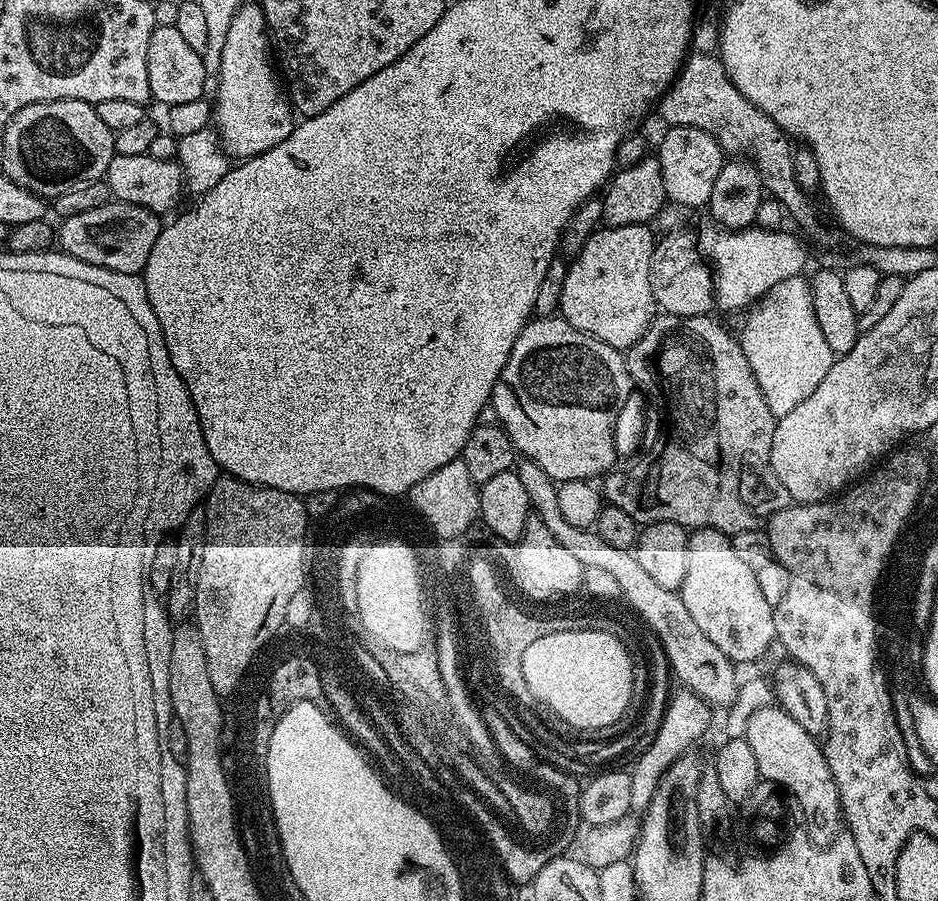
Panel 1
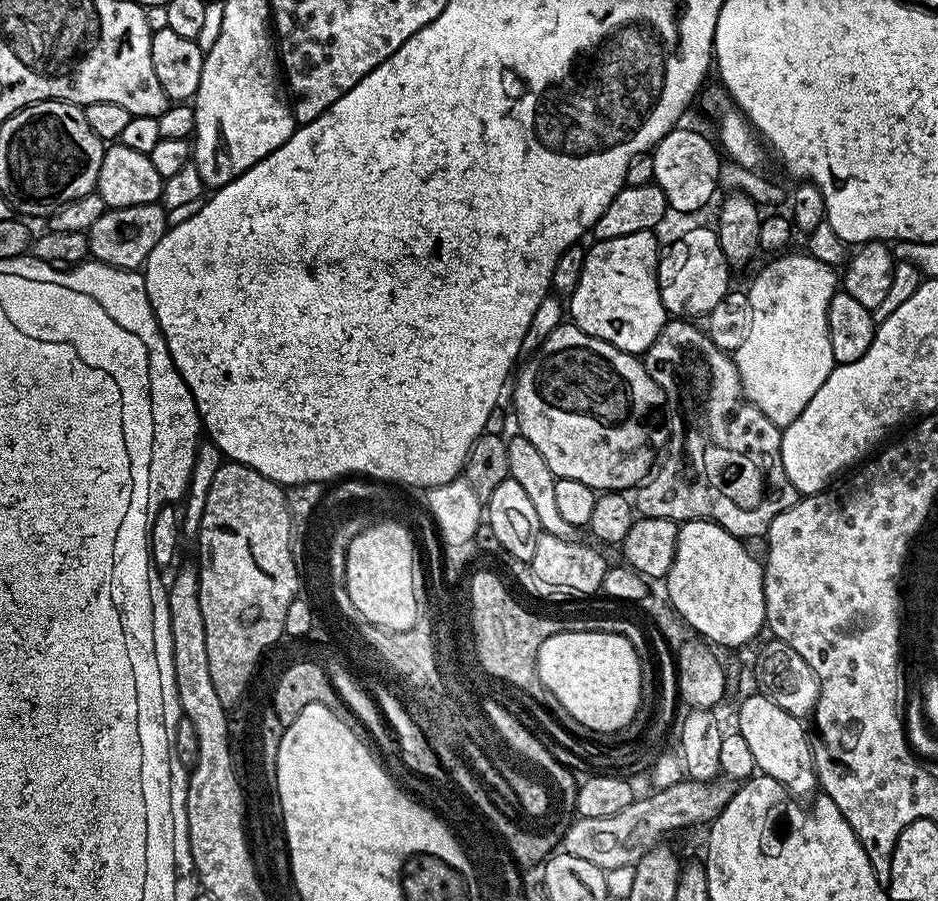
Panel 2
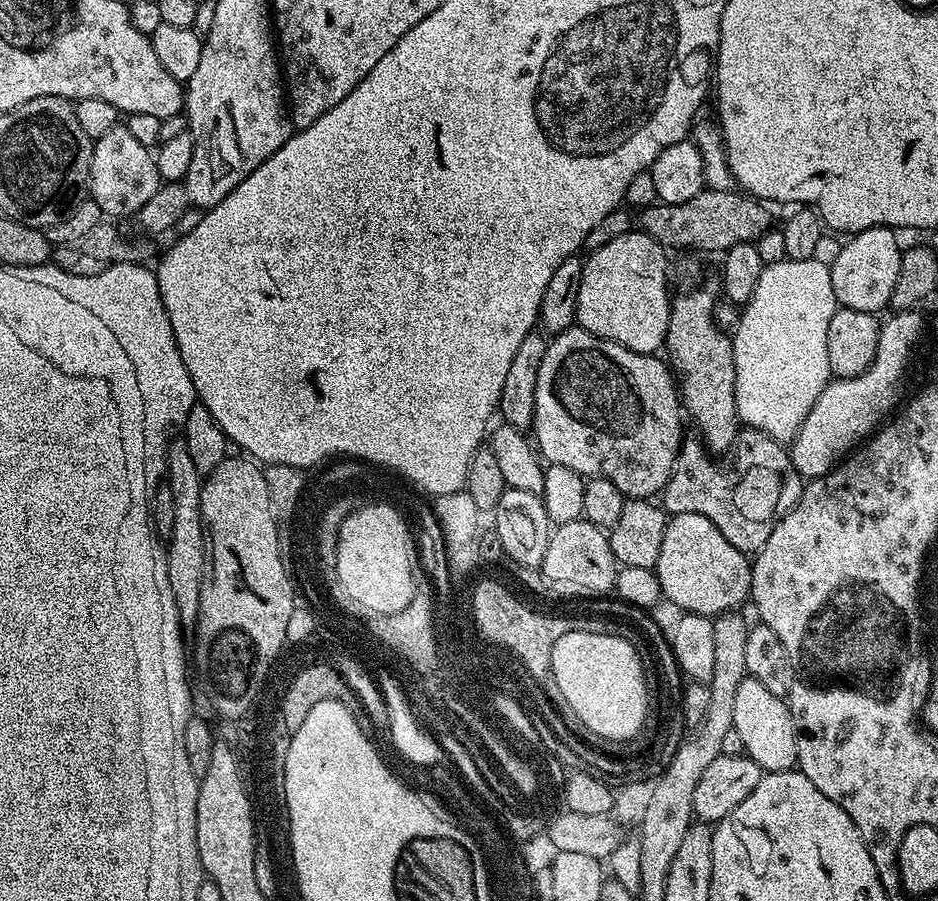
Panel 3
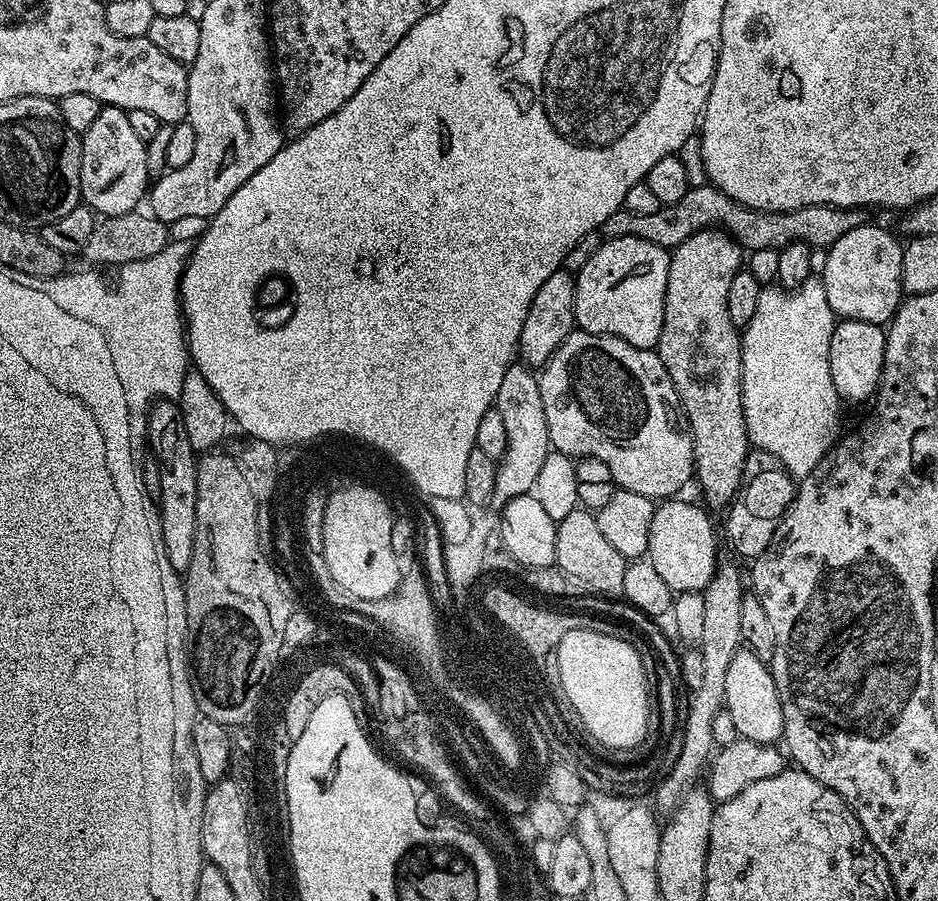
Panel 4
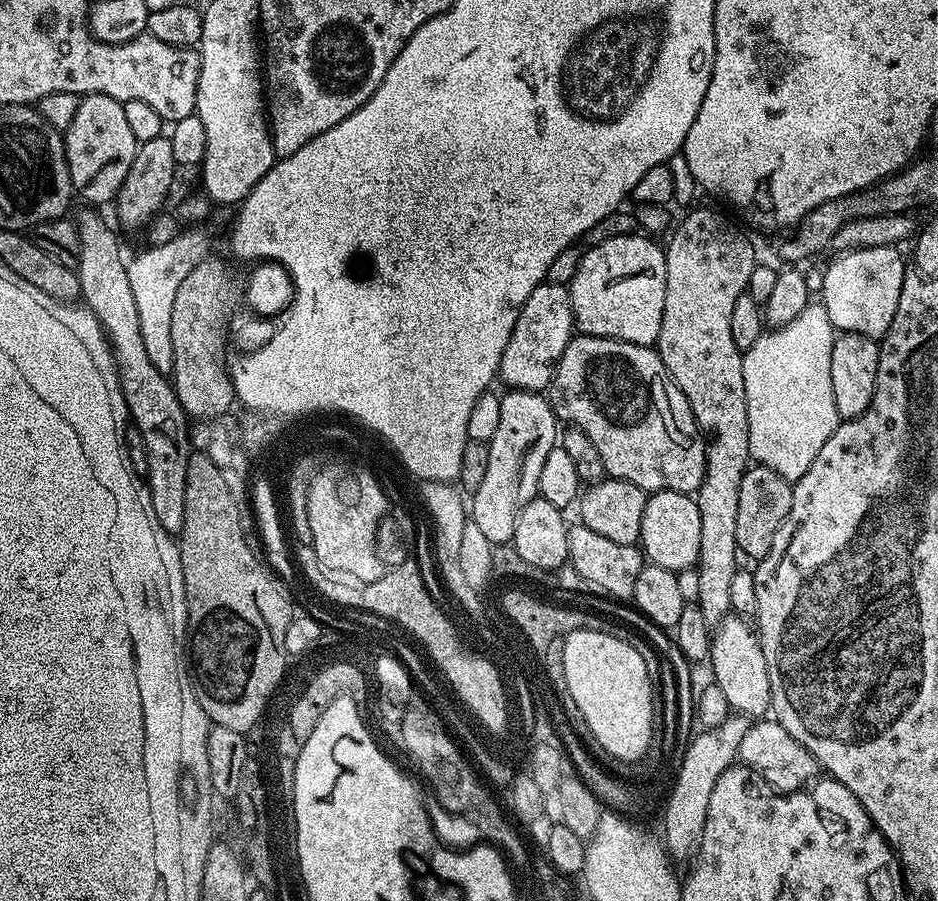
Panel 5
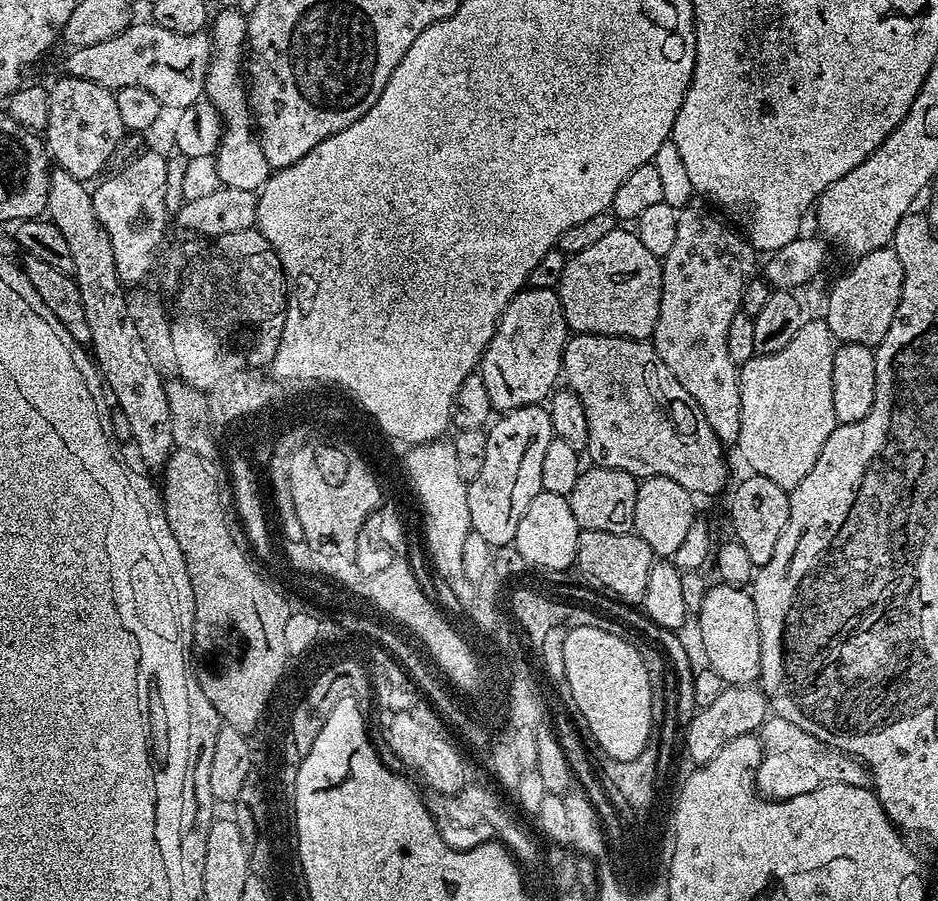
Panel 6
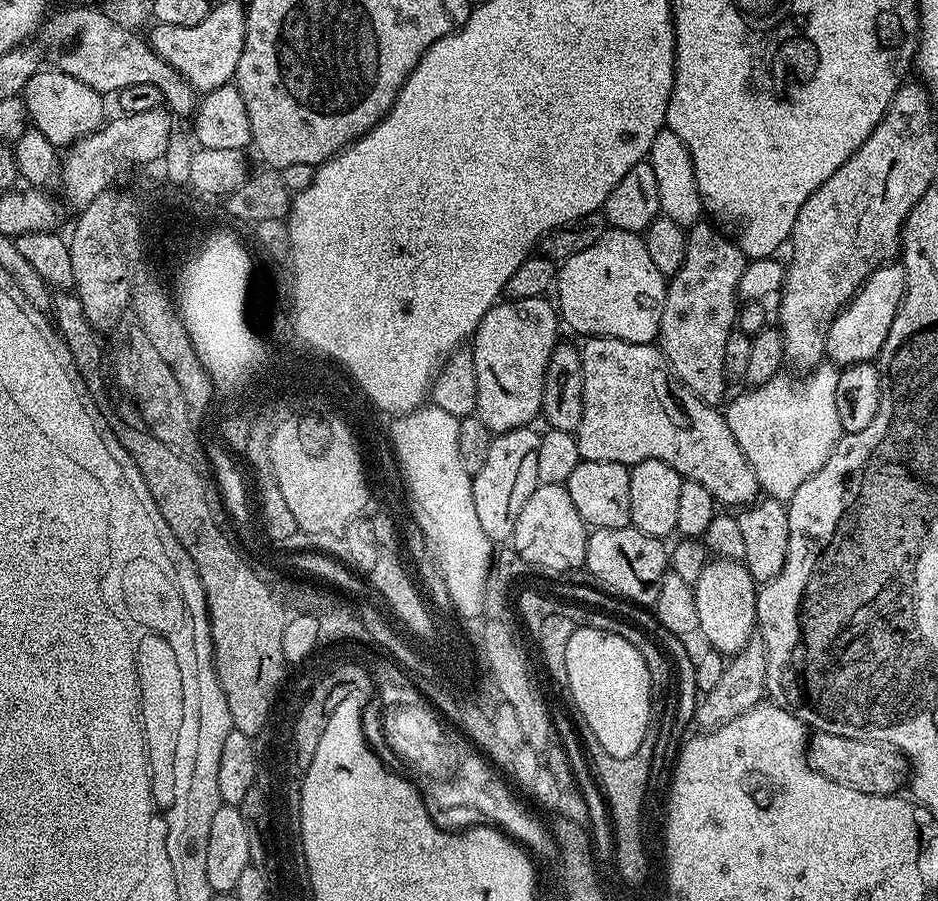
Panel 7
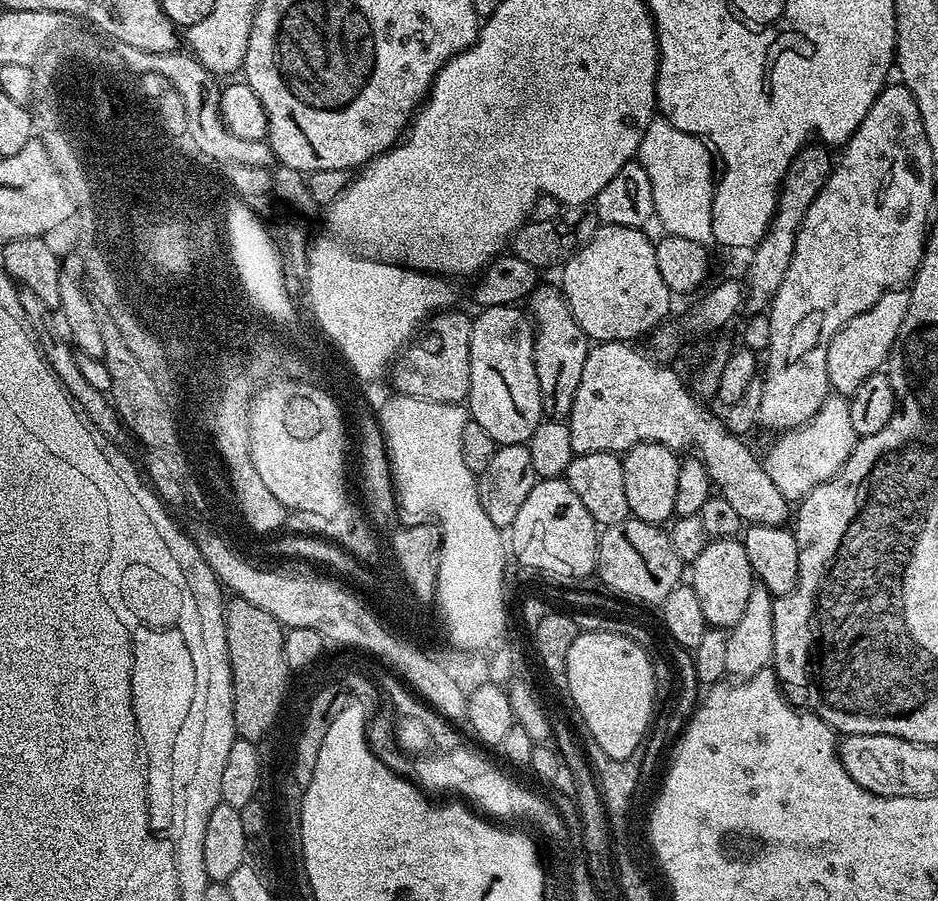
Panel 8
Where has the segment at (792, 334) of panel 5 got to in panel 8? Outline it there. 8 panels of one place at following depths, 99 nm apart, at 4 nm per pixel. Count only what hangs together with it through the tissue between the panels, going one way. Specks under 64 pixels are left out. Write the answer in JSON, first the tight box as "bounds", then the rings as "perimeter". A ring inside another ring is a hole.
{"bounds":[764,394,858,502],"perimeter":[[[830,394],[826,402],[801,428],[793,428],[781,433],[770,448],[767,456],[764,456],[764,465],[775,486],[790,502],[803,500],[810,490],[822,486],[850,458],[858,437],[854,425],[850,422],[850,406],[848,400],[839,394]]]}

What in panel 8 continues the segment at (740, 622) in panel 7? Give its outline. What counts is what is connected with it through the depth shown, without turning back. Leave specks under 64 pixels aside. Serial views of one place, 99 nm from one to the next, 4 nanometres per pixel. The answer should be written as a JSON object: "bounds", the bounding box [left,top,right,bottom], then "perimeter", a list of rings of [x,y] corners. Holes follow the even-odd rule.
{"bounds":[690,538,754,630],"perimeter":[[[736,538],[726,540],[709,539],[706,550],[702,550],[702,554],[698,554],[698,558],[691,561],[690,576],[691,572],[690,583],[694,594],[698,594],[698,603],[702,606],[702,614],[706,614],[708,625],[725,630],[732,628],[734,622],[738,622],[738,618],[742,618],[742,614],[746,610],[746,598],[750,598],[750,590],[754,587],[750,558],[746,558],[743,543]]]}

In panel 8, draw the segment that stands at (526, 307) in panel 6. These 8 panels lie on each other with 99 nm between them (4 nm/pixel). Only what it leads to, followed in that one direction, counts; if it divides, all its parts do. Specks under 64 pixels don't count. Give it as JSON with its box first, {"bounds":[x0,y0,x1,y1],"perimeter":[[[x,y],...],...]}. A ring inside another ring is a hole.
{"bounds":[467,303,544,445],"perimeter":[[[515,303],[481,307],[477,312],[470,338],[467,411],[494,438],[496,445],[527,444],[544,416],[538,374],[534,370],[531,315]]]}

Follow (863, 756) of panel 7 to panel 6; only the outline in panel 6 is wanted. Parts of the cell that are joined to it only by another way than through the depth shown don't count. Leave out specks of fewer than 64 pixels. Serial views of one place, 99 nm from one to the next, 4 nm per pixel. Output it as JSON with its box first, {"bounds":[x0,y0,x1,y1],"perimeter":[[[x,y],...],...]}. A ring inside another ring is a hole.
{"bounds":[757,715,871,800],"perimeter":[[[771,715],[758,730],[761,755],[757,765],[757,791],[765,797],[777,800],[812,793],[824,784],[858,786],[871,785],[871,773],[863,761],[838,751],[828,743],[819,742],[792,722],[778,715]]]}

